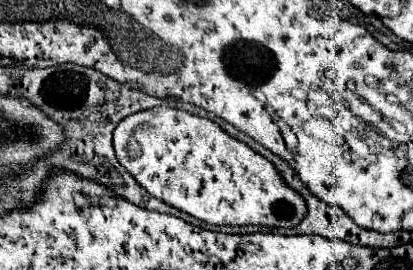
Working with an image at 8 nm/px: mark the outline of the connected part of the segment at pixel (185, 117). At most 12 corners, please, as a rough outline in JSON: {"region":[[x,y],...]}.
{"region":[[126,116],[118,162],[218,226],[292,228],[304,198],[216,122]]}

